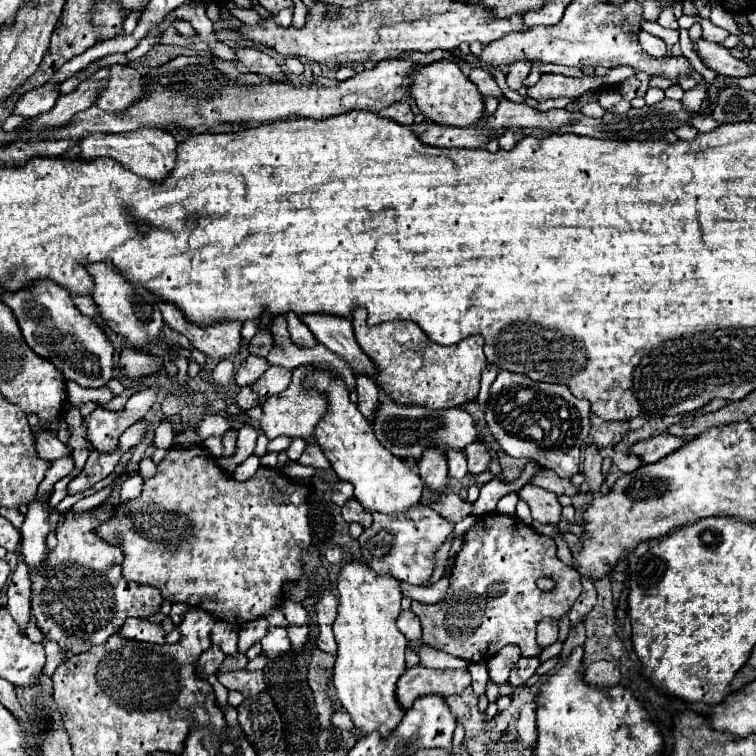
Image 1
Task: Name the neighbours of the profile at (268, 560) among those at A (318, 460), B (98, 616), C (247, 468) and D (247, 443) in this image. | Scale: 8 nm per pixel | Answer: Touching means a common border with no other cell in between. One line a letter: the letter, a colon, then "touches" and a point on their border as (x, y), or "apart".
A: apart
B: touches (123, 558)
C: touches (248, 478)
D: touches (222, 468)

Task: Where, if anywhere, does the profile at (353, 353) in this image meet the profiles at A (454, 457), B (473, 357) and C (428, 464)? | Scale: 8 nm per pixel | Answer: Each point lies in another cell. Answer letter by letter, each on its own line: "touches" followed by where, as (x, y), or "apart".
A: apart
B: touches (362, 348)
C: apart

